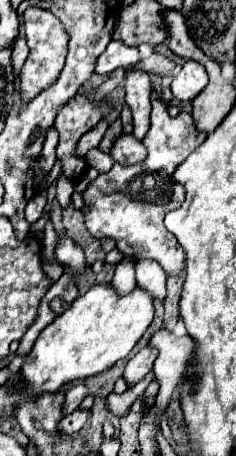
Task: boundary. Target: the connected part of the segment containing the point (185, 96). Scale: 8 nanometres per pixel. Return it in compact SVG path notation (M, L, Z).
M186 61L172 81L172 93L178 101L192 101L208 85L208 73L202 63Z

